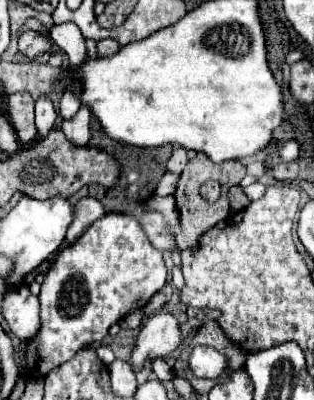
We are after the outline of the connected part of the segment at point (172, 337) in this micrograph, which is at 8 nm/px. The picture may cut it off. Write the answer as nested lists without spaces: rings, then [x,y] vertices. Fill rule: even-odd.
[[[160,309],[158,313],[146,317],[146,321],[142,323],[136,349],[132,353],[132,365],[142,367],[144,361],[166,357],[180,345],[182,345],[180,319],[172,311]]]

